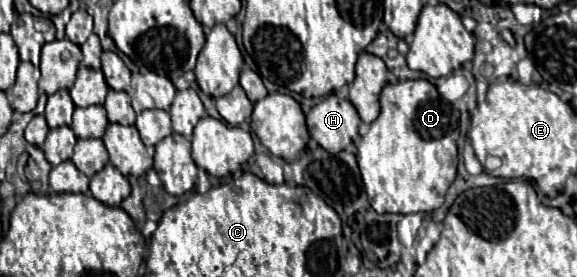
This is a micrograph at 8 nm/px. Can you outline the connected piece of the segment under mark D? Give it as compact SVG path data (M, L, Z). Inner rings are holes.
M415 79L415 81L399 81L395 85L387 83L381 91L381 115L369 125L369 131L363 135L363 141L357 148L357 163L364 183L365 191L369 195L369 203L377 213L419 213L419 211L433 211L439 209L443 205L445 193L451 187L451 183L455 181L457 175L457 137L459 137L459 113L453 111L453 105L443 99L437 91L437 87L433 83L429 83L427 79Z

